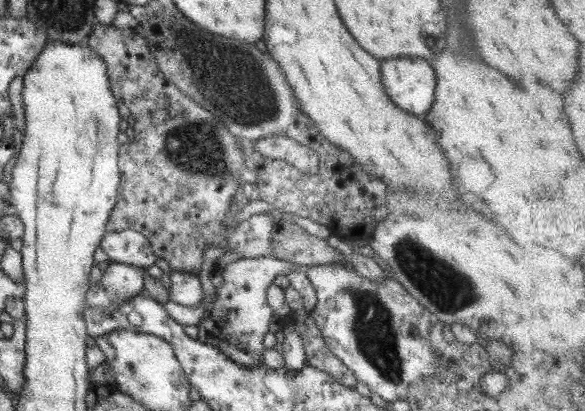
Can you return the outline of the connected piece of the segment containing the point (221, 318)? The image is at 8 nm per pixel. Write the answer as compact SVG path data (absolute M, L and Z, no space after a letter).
M272 256L255 259L240 258L228 263L222 269L222 283L216 287L216 297L210 311L204 313L197 329L197 340L215 347L228 359L244 369L263 365L262 354L265 350L263 337L269 332L269 323L273 317L272 309L267 305L266 288L278 275L288 271L303 269L290 262L280 261Z

